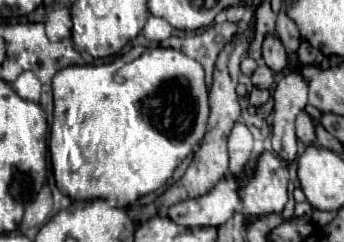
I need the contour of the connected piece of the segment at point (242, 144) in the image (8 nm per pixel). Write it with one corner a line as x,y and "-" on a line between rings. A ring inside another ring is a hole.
236,122
236,126
232,128
230,132
230,138
228,138
228,152
230,152
230,170
232,170
232,176
234,178
242,178
244,176
244,168
246,168
246,162
252,158
254,150
252,150
252,134
250,130

